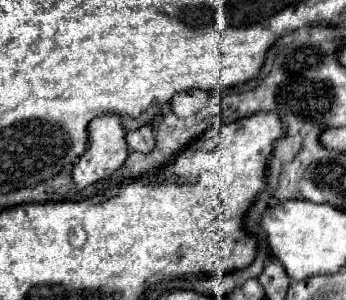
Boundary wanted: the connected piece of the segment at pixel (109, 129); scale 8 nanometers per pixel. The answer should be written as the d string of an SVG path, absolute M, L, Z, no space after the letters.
M104 114L90 122L90 148L78 158L72 180L82 190L94 182L108 178L128 158L126 130L122 118Z

